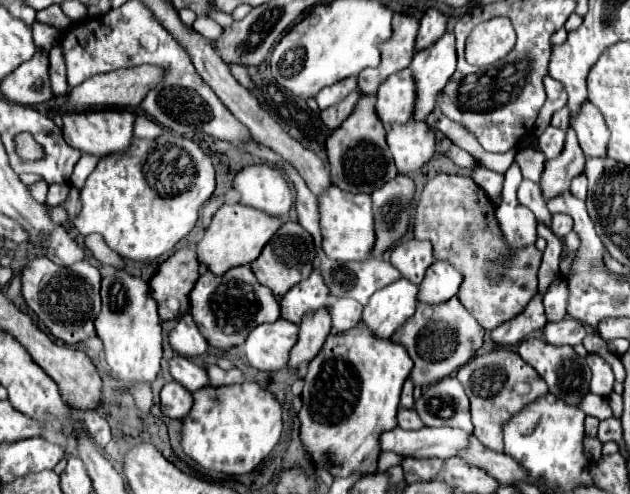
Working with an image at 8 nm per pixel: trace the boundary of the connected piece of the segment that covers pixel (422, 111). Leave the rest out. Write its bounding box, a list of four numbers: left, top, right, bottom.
[410,32,456,120]

